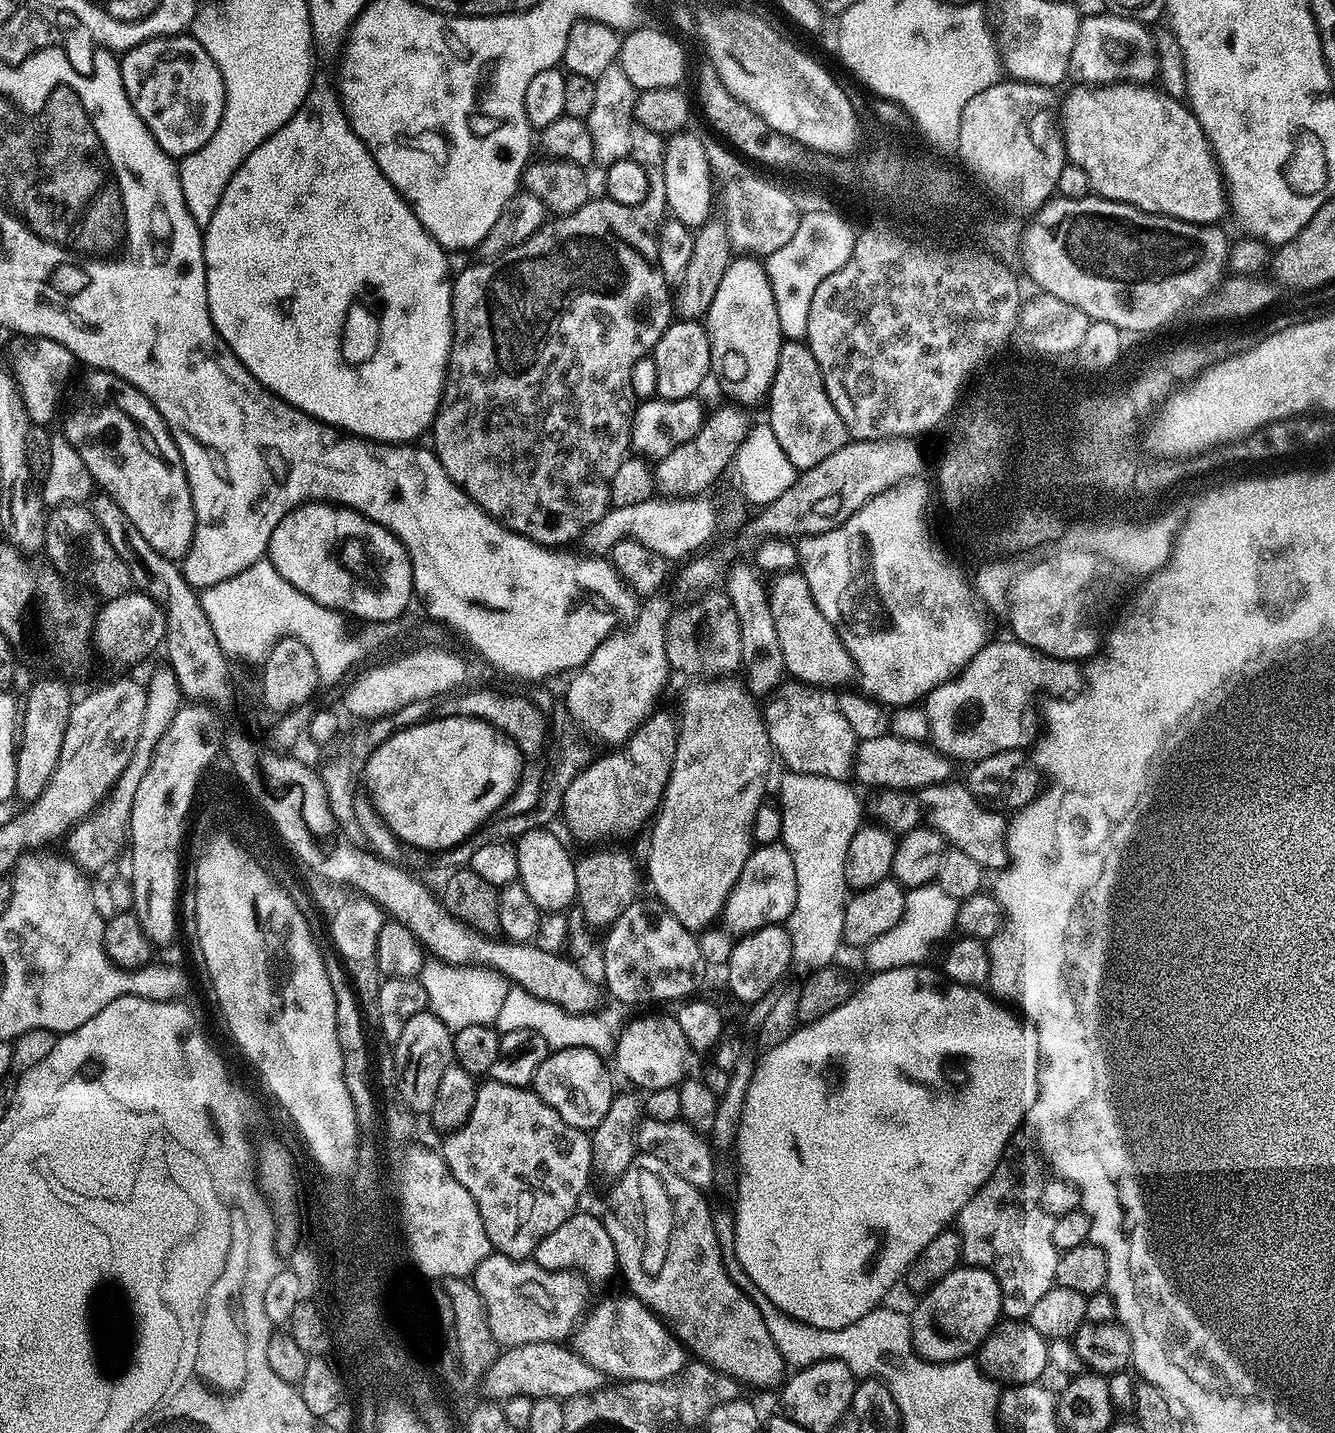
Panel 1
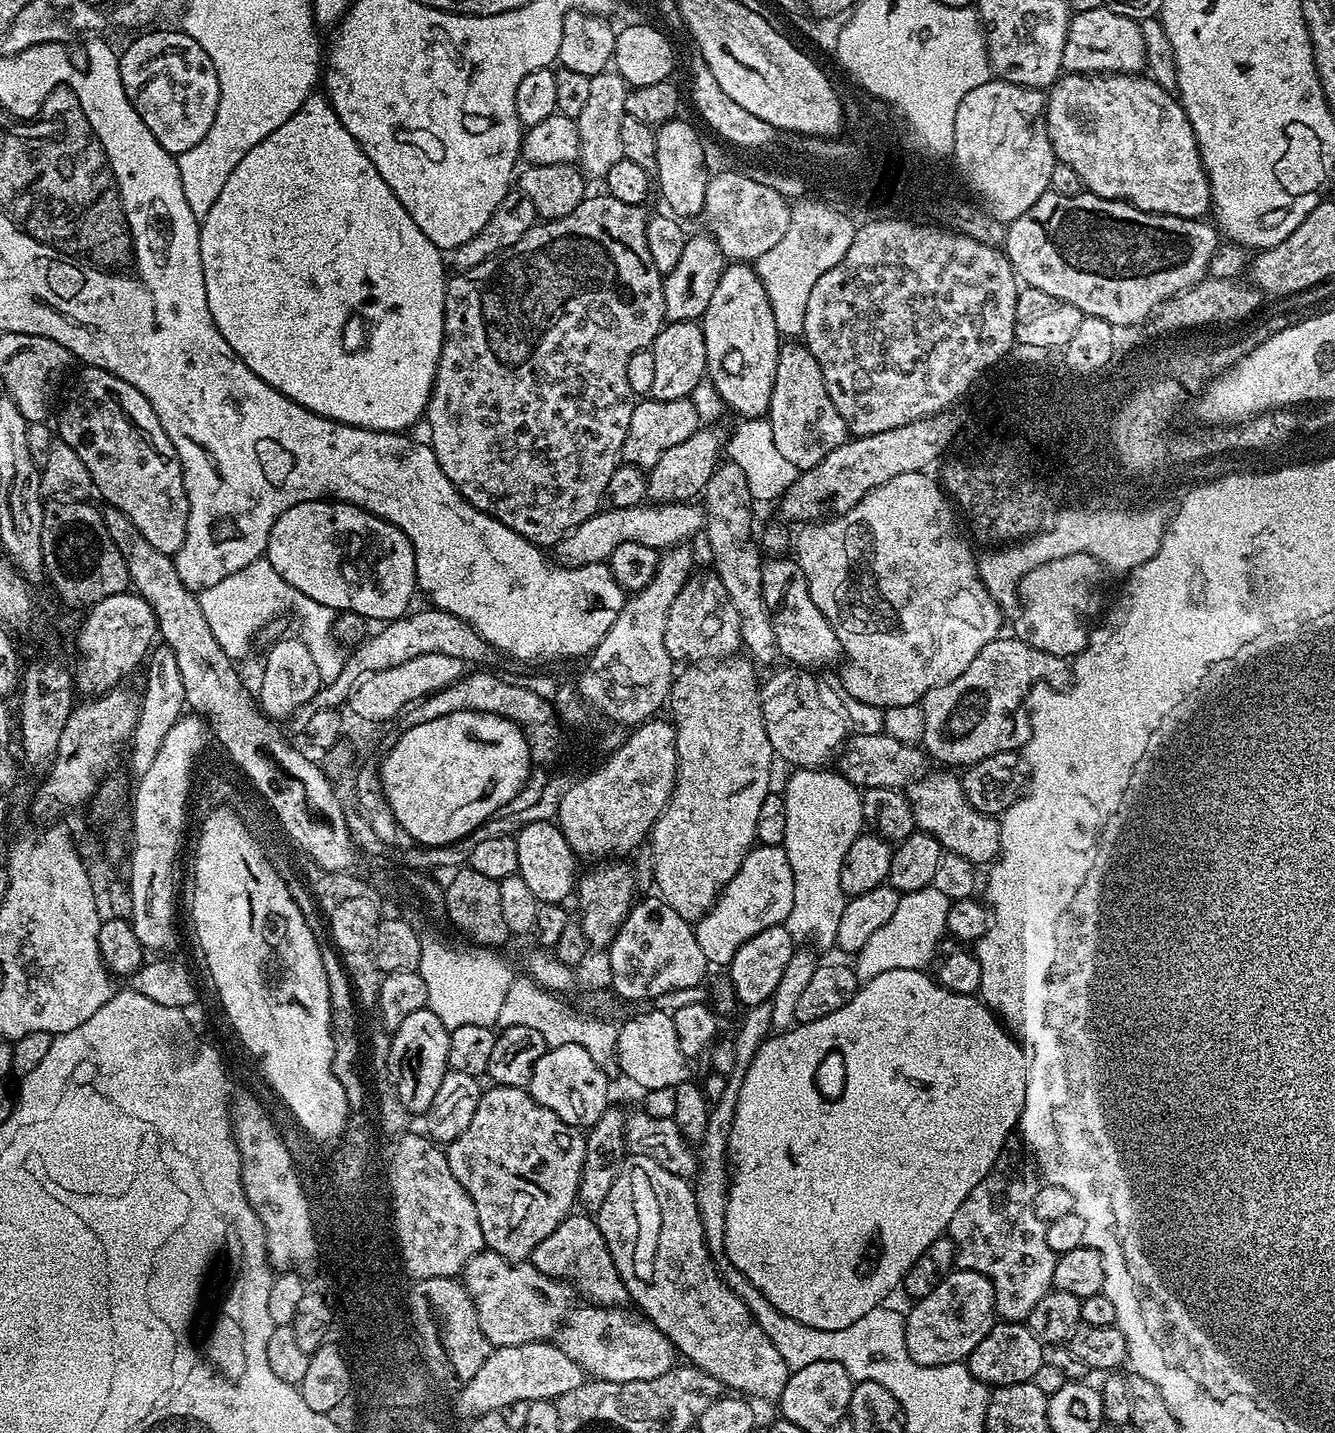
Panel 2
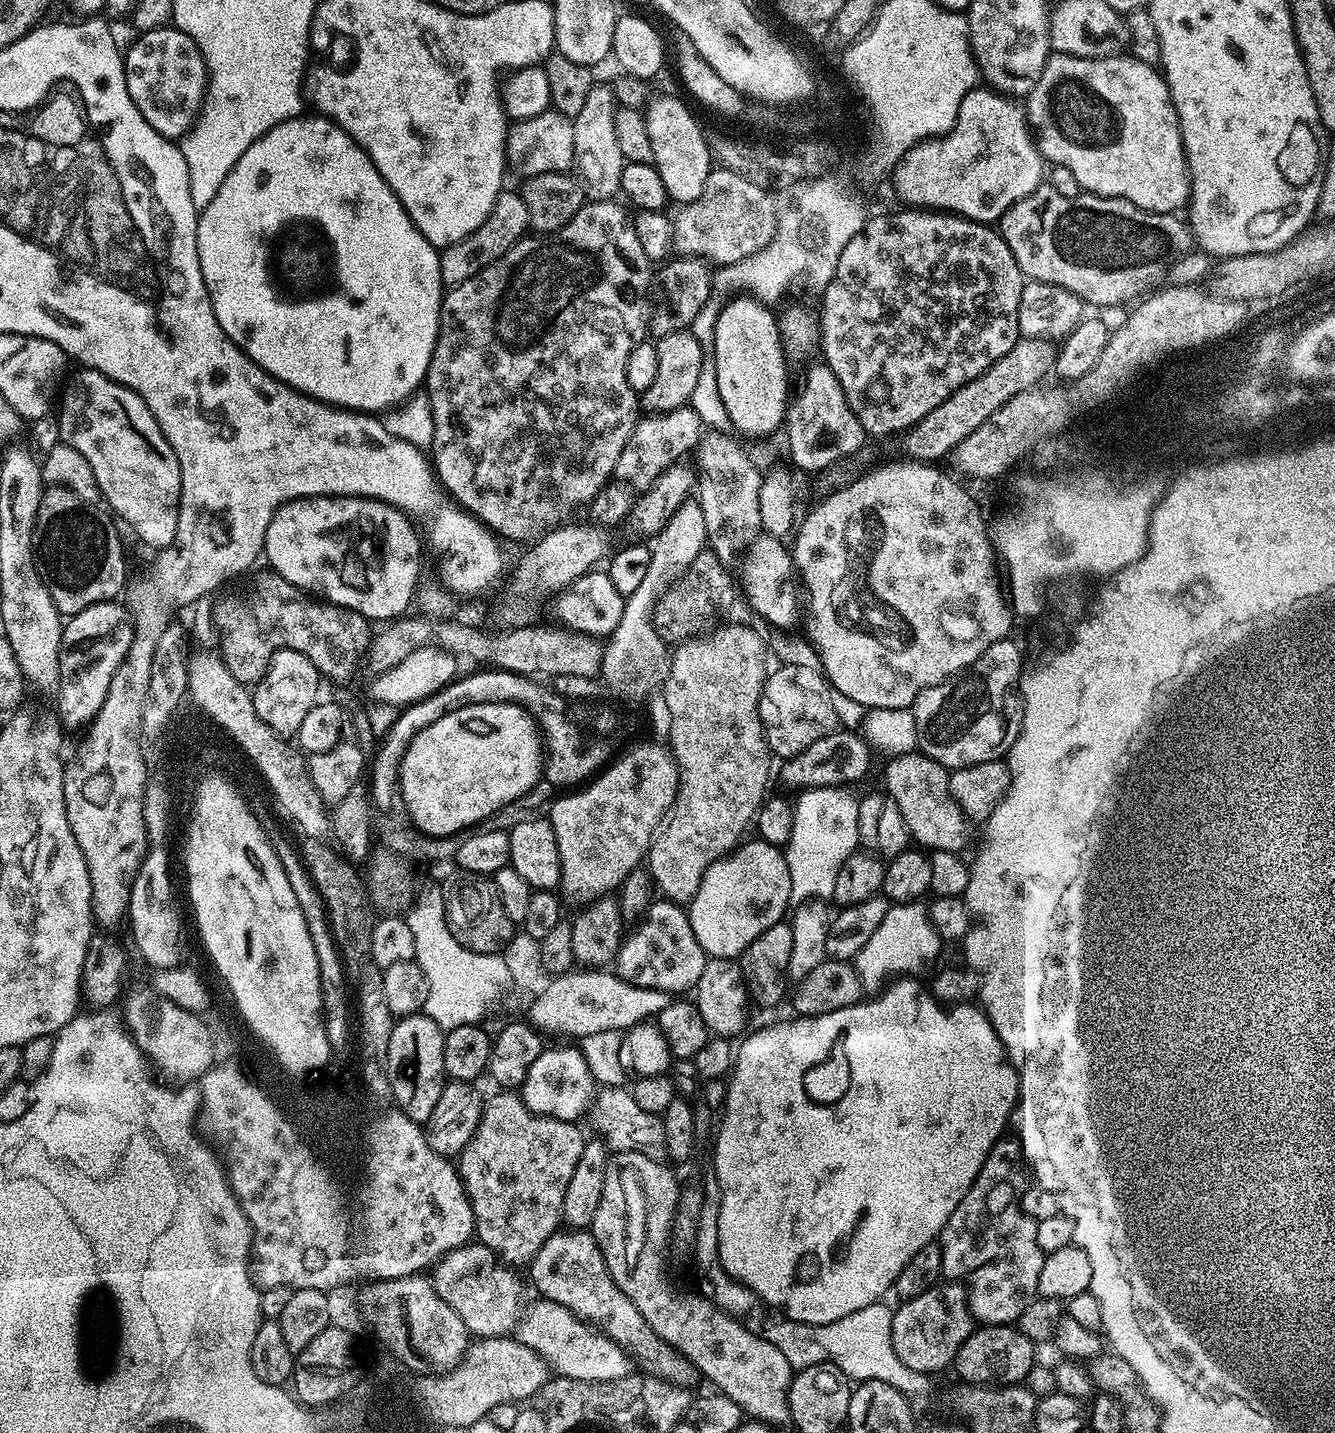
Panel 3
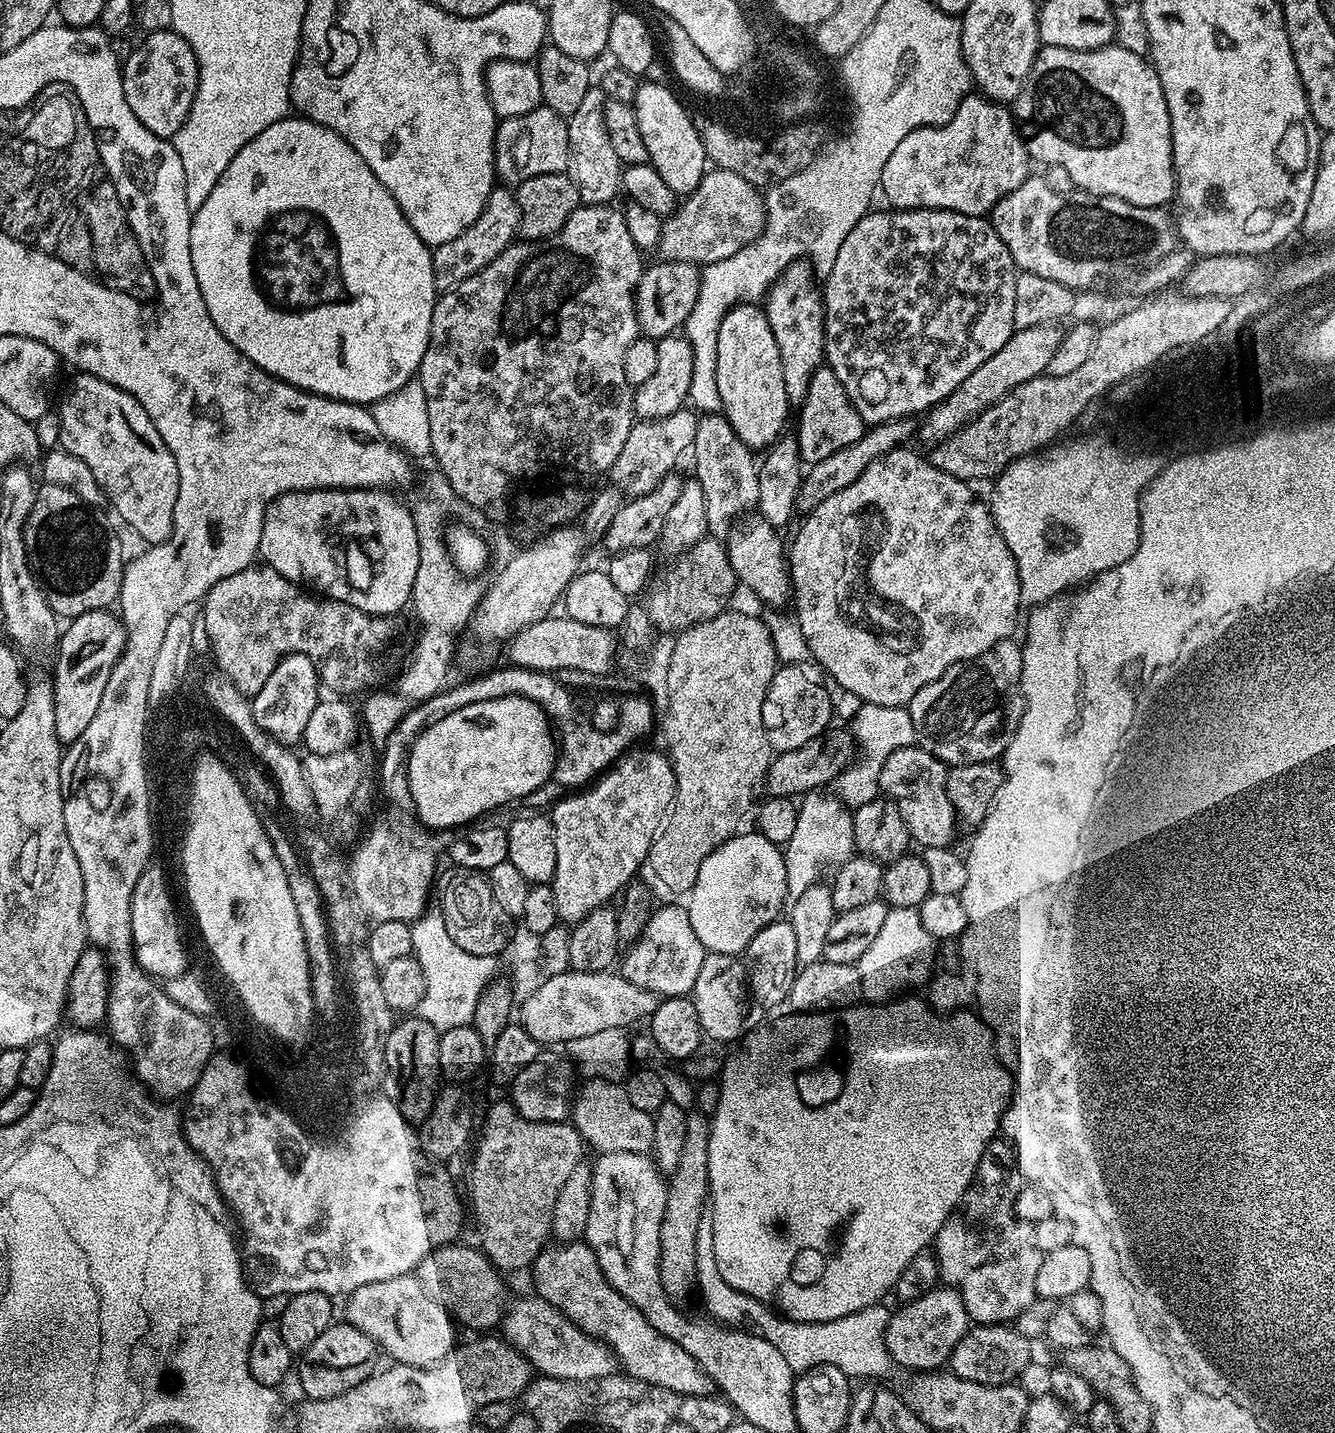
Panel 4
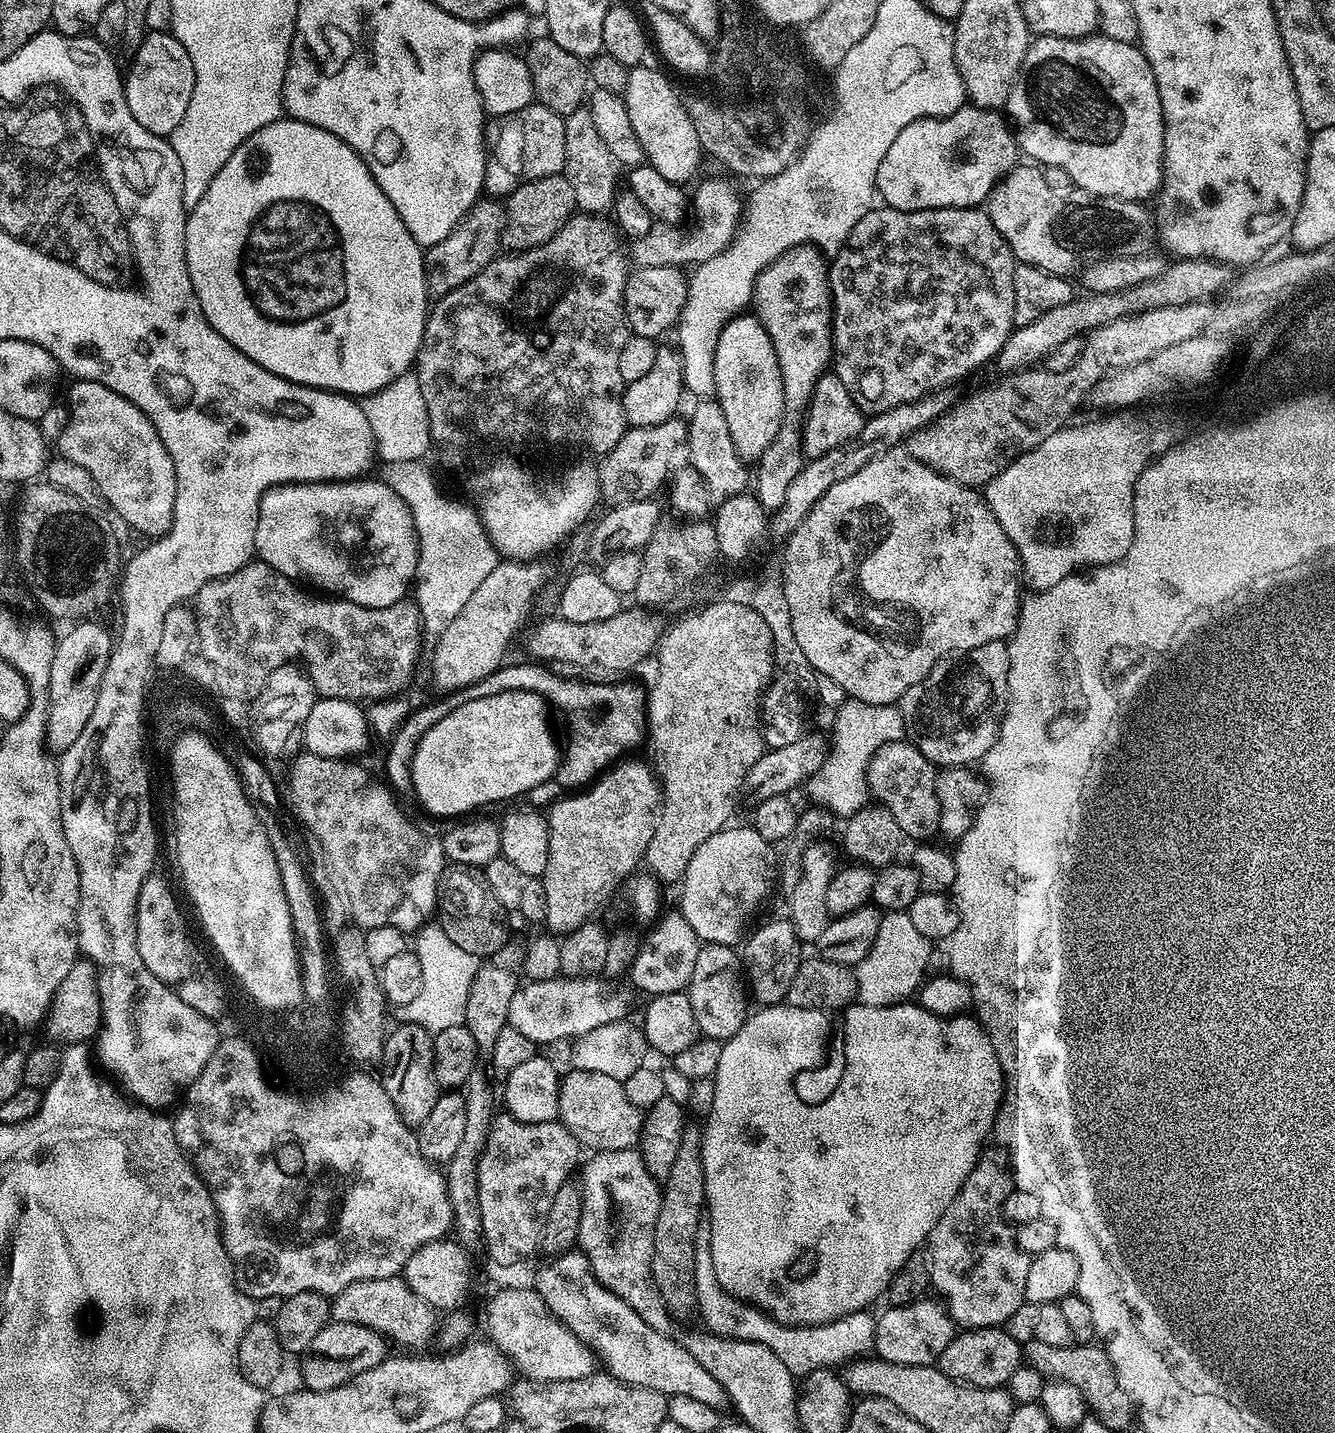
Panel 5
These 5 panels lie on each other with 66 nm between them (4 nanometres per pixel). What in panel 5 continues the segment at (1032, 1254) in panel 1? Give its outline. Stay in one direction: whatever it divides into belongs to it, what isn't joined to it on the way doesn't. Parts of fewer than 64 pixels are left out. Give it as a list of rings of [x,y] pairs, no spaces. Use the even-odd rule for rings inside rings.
[[[985,1147],[981,1152],[974,1170],[970,1170],[966,1182],[962,1182],[962,1190],[958,1190],[954,1202],[950,1202],[942,1218],[936,1220],[926,1241],[926,1252],[932,1265],[932,1288],[944,1295],[942,1303],[948,1309],[949,1316],[964,1330],[1002,1326],[1010,1314],[1026,1302],[1026,1276],[1033,1257],[1021,1245],[1020,1248],[1016,1245],[1014,1233],[1004,1232],[1010,1224],[1004,1219],[1003,1204],[1013,1192],[1014,1173],[1009,1149],[995,1147]]]

